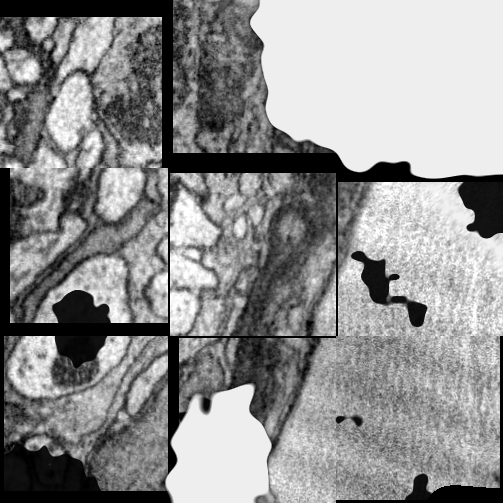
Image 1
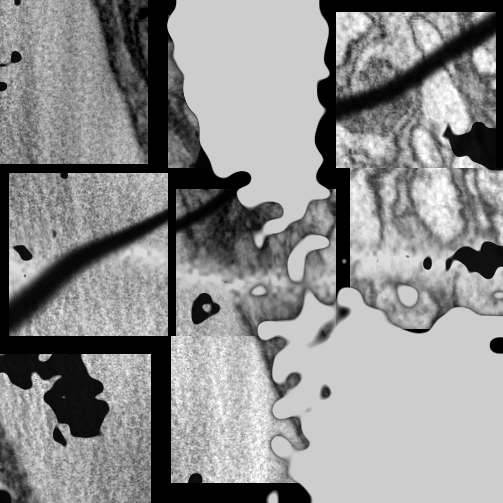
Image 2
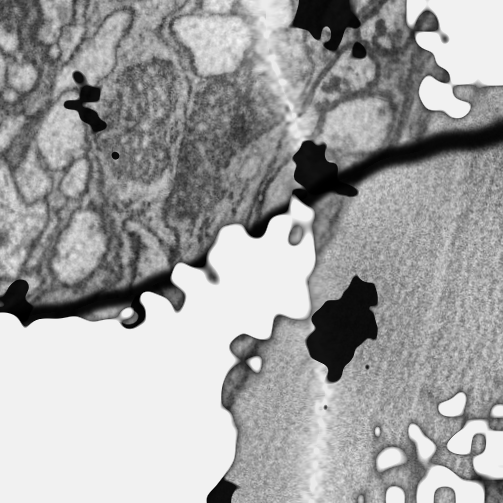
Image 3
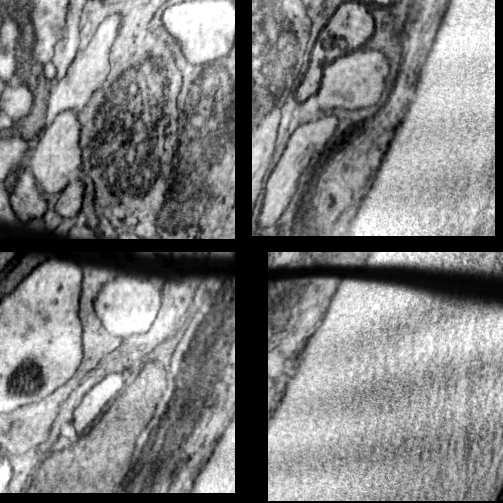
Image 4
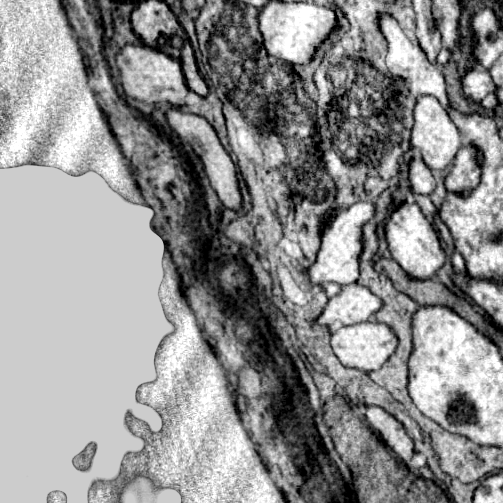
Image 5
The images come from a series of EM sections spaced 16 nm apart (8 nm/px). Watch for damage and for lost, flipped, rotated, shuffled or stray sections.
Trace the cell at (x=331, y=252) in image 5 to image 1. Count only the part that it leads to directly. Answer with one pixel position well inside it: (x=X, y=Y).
(x=186, y=227)

